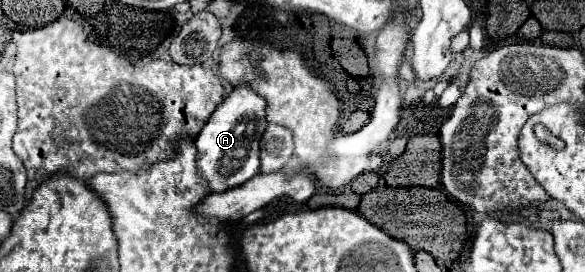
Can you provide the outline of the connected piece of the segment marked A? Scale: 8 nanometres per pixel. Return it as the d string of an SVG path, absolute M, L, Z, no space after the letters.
M246 80L238 82L234 90L216 106L206 126L196 138L198 146L198 174L208 182L212 192L226 192L244 184L260 170L260 138L268 126L266 100L250 90Z

